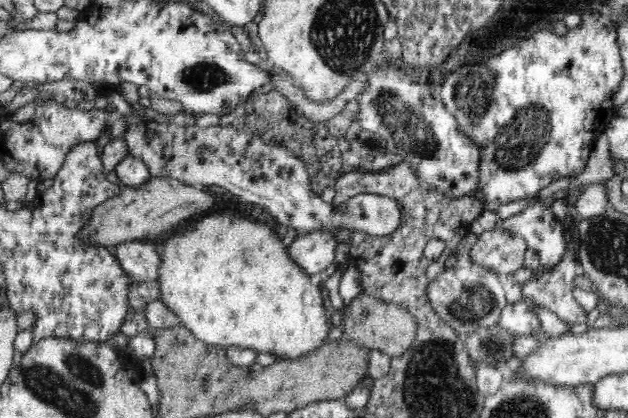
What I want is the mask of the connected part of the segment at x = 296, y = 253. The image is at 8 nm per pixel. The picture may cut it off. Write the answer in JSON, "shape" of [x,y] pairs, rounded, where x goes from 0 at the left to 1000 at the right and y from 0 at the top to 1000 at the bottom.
{"shape":[[[503,548],[476,560],[455,600],[490,660],[500,660],[529,632],[537,584],[527,550]]]}

